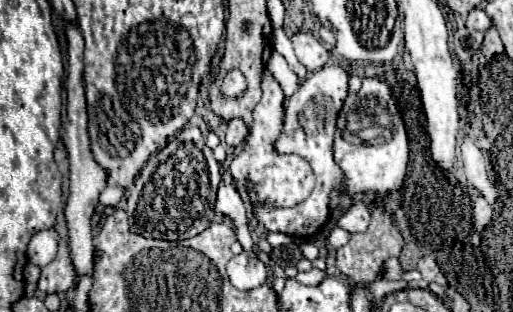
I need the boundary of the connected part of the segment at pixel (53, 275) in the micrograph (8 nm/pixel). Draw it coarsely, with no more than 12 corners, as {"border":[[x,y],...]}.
{"border":[[58,211],[58,253],[42,267],[38,291],[66,293],[74,285],[66,223]]}

